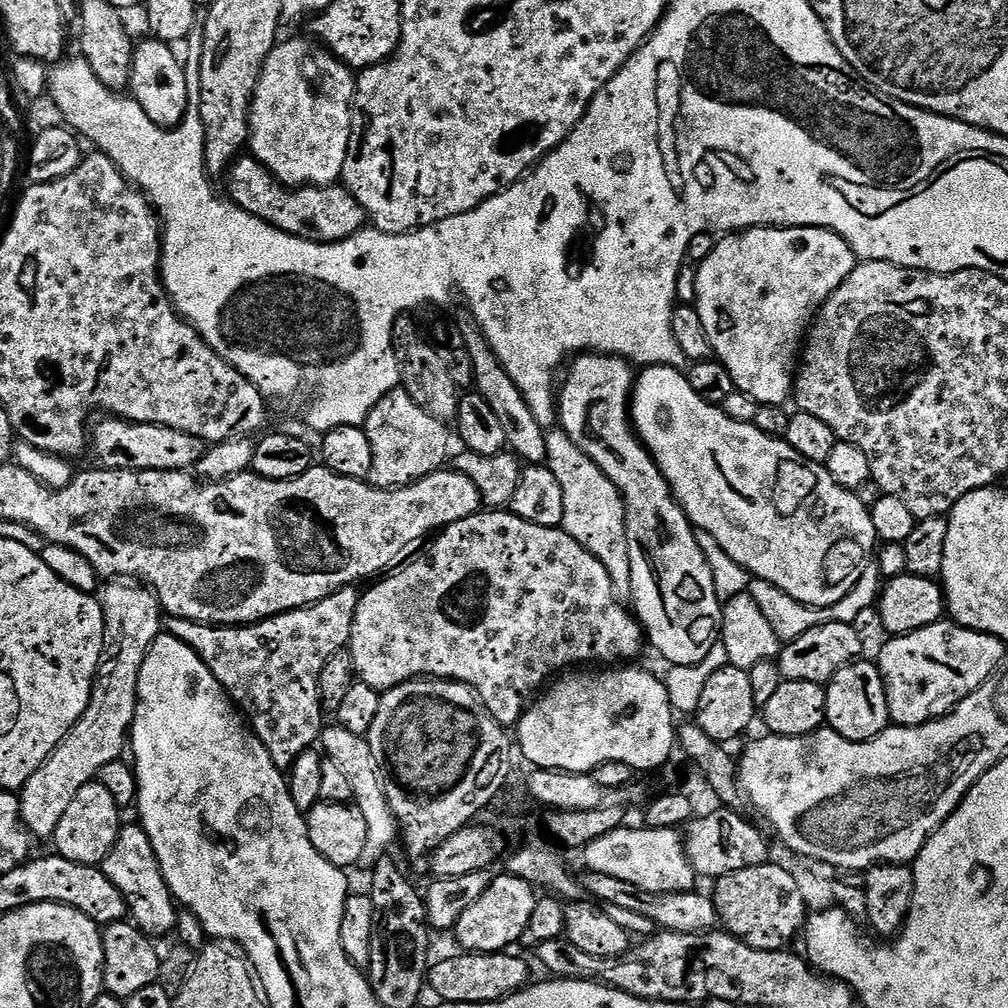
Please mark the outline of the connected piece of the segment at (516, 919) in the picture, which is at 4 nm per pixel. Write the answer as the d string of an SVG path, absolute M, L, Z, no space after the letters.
M503 874L504 876L497 875L491 886L486 890L486 894L482 894L482 898L478 898L478 902L474 902L472 906L456 923L454 935L456 940L461 944L461 949L464 952L482 952L482 953L503 953L505 950L511 949L511 944L515 940L519 941L526 929L530 918L536 909L536 901L538 899L538 892L533 885L526 883L522 878L511 874Z

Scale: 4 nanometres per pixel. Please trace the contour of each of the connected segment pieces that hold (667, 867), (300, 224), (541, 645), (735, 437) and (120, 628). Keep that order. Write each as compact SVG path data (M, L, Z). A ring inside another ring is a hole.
M628 827L615 828L610 834L584 845L585 869L622 878L622 882L630 882L647 892L690 892L697 887L698 877L684 849L684 836L677 829Z
M251 154L241 155L233 160L227 172L227 199L291 236L316 240L320 244L333 244L350 238L365 227L366 217L362 206L356 201L354 194L350 194L339 183L285 186Z
M481 510L470 518L449 524L436 538L417 560L410 561L401 572L393 571L388 574L393 576L385 575L381 584L374 585L368 593L365 591L360 597L360 605L352 623L350 651L356 667L356 676L370 687L387 690L408 680L421 678L456 680L460 684L467 684L480 697L488 713L500 724L515 726L519 724L520 715L533 693L543 689L557 674L573 666L595 665L592 664L595 660L601 660L601 665L604 666L612 666L617 662L632 662L635 661L632 659L646 648L646 637L639 619L629 609L628 613L612 593L613 573L609 572L602 562L598 562L598 558L594 558L590 550L586 550L570 533L565 532L563 527L538 526L534 522L518 518L511 510Z
M650 364L641 372L644 373L635 377L632 386L630 397L631 423L634 425L636 435L640 438L640 443L647 448L657 467L660 468L664 481L671 488L677 504L684 509L684 513L688 515L688 519L692 521L693 525L701 533L716 540L723 552L730 554L730 558L734 558L734 562L738 562L738 566L742 566L748 571L749 577L765 580L778 586L778 590L790 594L790 598L794 598L810 608L828 608L830 605L838 603L842 598L846 598L846 594L850 594L850 590L854 590L858 578L862 578L862 570L865 566L873 563L874 553L878 548L878 537L874 530L869 505L863 504L856 497L859 495L855 491L838 486L838 482L834 482L834 478L828 473L825 465L810 462L810 458L802 458L802 454L798 454L798 450L791 448L787 440L770 434L762 434L762 430L758 430L755 424L734 422L734 418L730 418L724 413L723 407L708 404L702 398L698 398L698 394L694 394L694 390L690 386L687 375L681 369L662 366L661 364Z
M116 578L99 593L104 611L104 631L109 645L116 644L116 653L101 663L92 686L92 697L78 722L62 738L62 742L48 756L48 760L24 784L19 793L20 823L37 841L55 837L58 822L66 814L74 794L82 786L99 777L106 762L114 762L125 755L130 729L136 717L136 683L140 667L149 646L161 635L162 609L155 592L140 582L125 582Z

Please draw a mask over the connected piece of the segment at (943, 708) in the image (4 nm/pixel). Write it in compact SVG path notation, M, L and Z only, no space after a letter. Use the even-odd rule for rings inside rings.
M955 622L931 624L919 628L917 632L909 632L907 636L892 636L889 641L881 650L878 663L884 676L891 723L902 728L917 728L919 724L929 724L932 720L948 715L971 692L981 688L986 678L990 678L1006 660L1005 641L991 636L989 632L976 632Z

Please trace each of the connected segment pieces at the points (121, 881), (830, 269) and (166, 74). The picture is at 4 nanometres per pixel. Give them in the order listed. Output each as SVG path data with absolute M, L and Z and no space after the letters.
M125 823L120 829L115 846L104 859L102 870L110 882L124 896L126 912L137 928L149 937L164 936L176 927L178 904L168 888L166 878L160 869L154 846L139 823Z
M765 226L763 228L749 228L737 231L735 234L725 235L717 239L714 250L696 268L696 313L702 318L702 326L706 330L706 338L710 338L710 346L715 359L726 366L730 378L736 384L737 389L754 398L756 403L778 404L781 406L789 403L794 392L794 377L798 371L798 353L802 348L802 341L813 323L814 317L819 313L825 300L829 300L834 290L842 286L842 282L856 267L858 258L852 252L852 248L837 232L829 232L827 228L785 228L783 226Z
M147 38L135 45L132 54L132 83L130 85L131 99L135 100L150 118L160 128L176 128L188 115L188 87L184 65L179 55L171 52L165 41Z

